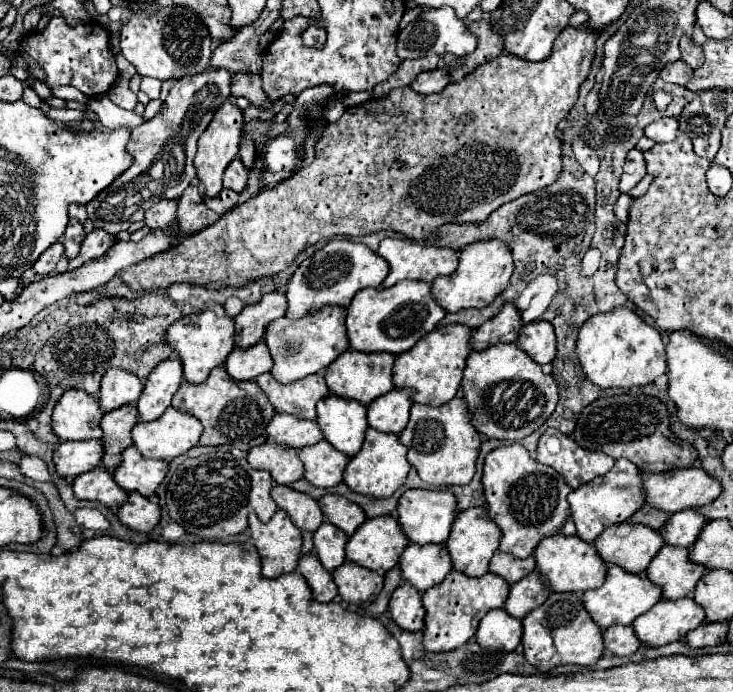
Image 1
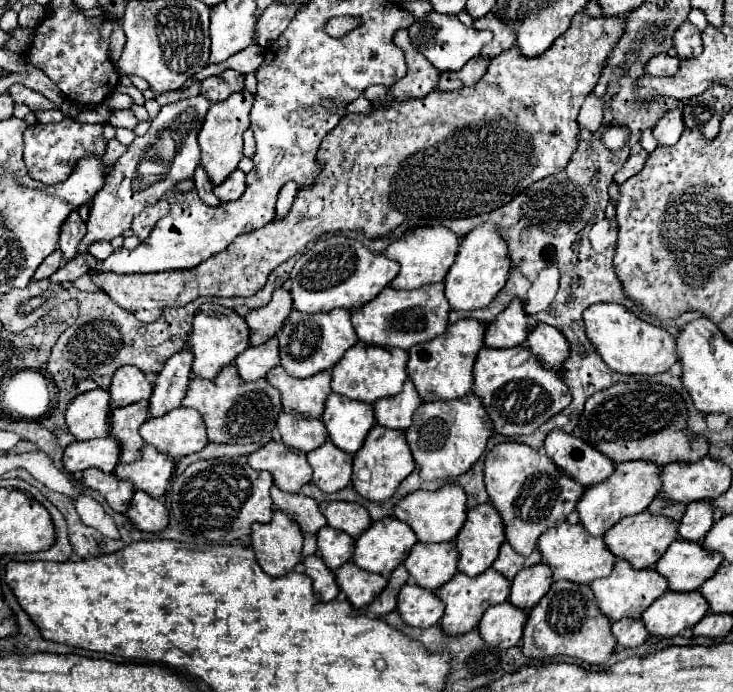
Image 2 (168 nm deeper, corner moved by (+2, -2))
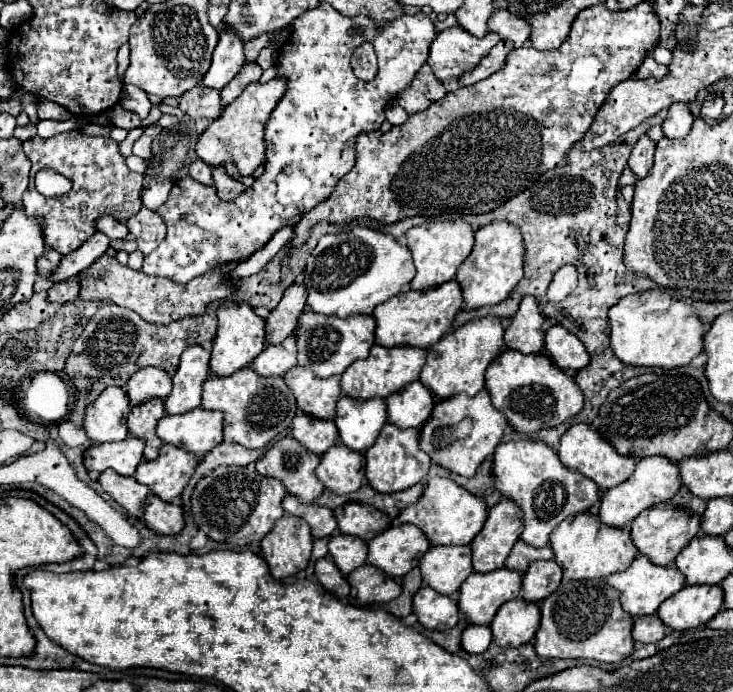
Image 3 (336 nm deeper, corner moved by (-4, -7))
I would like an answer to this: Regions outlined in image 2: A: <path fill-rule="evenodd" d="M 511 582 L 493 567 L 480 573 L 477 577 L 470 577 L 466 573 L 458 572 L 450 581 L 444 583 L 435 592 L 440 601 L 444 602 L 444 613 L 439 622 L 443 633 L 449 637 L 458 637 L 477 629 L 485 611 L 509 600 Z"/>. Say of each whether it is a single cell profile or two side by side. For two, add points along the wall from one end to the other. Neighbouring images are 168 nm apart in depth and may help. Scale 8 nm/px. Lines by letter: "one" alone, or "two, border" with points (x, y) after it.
A: one

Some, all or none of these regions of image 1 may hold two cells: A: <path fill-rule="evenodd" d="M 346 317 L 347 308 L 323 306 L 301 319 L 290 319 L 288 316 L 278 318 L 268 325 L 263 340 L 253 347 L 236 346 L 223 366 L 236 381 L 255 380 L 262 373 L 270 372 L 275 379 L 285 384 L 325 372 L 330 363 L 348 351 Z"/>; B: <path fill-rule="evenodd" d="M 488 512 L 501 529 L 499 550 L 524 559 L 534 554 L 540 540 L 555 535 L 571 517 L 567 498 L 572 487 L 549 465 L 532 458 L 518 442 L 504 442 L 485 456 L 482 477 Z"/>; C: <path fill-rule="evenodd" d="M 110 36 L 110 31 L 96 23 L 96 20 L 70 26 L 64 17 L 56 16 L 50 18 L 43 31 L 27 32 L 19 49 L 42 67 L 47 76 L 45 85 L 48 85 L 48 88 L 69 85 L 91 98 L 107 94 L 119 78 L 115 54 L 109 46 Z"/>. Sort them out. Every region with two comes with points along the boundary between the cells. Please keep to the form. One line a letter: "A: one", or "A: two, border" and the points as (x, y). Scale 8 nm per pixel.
A: two, border (263, 339), (272, 359), (270, 371)
B: one
C: one

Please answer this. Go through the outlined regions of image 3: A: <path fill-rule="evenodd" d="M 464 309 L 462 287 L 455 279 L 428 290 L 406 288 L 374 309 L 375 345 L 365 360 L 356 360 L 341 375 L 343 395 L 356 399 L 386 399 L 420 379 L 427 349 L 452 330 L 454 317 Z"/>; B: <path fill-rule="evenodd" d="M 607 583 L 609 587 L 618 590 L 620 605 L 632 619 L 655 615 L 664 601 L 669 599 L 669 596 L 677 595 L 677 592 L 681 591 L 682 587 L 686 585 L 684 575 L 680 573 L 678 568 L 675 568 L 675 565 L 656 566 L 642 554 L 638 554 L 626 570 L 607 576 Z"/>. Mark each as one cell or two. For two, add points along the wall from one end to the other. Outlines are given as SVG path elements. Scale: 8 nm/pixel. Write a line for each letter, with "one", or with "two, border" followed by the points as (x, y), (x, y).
A: two, border (375, 344), (378, 343), (385, 347), (411, 345), (426, 350)
B: one

